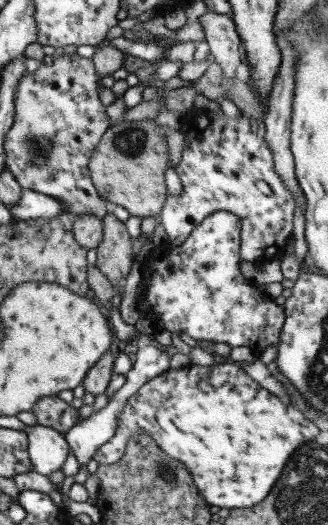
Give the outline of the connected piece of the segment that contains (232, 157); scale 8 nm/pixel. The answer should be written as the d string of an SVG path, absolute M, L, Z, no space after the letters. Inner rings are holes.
M193 107L180 118L180 133L184 136L181 158L173 168L182 186L178 196L167 194L160 210L160 223L171 245L180 245L188 234L205 218L215 211L233 213L241 221L239 237L239 259L248 263L268 263L284 252L287 238L292 231L293 197L282 185L273 170L272 154L264 141L265 126L244 116L228 117L222 112L205 112Z

